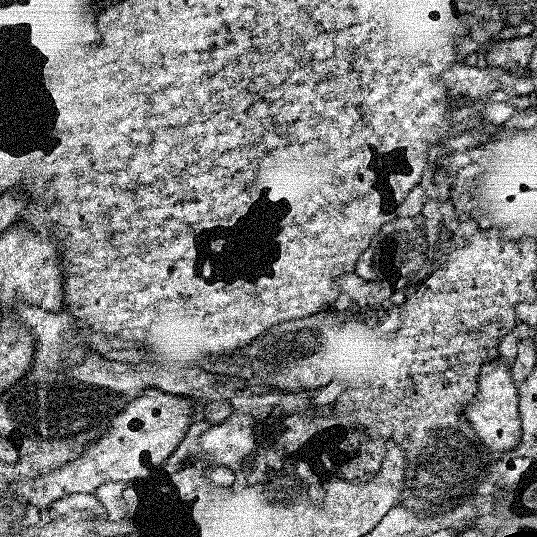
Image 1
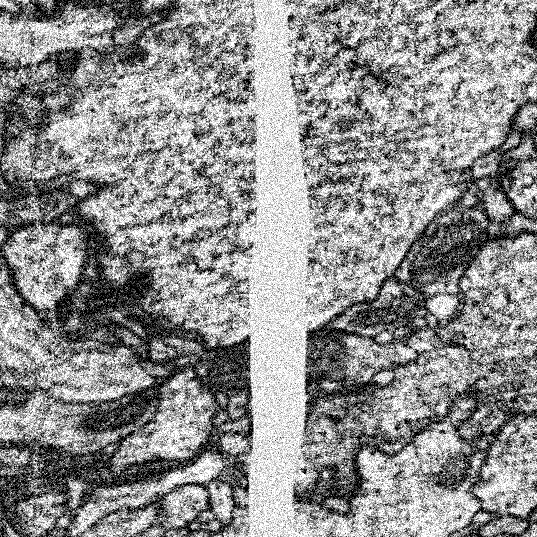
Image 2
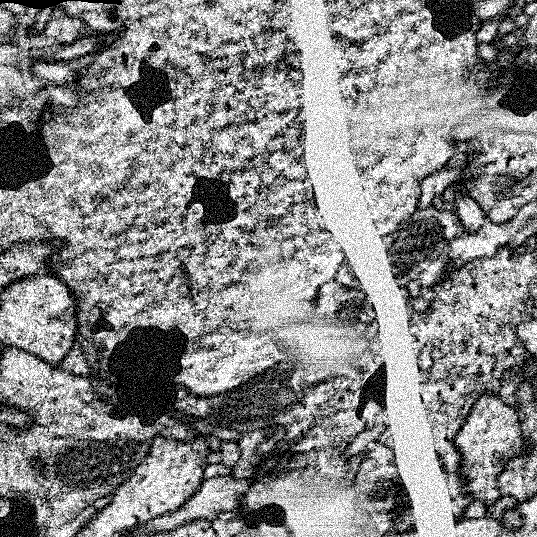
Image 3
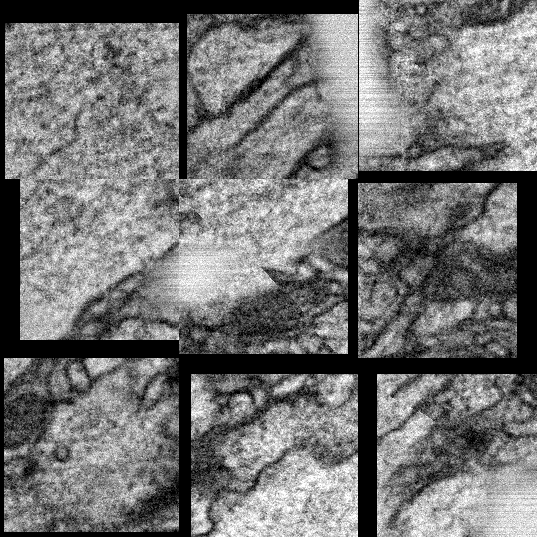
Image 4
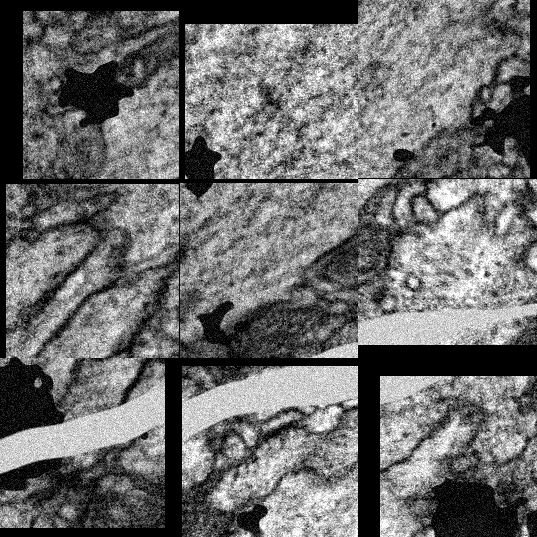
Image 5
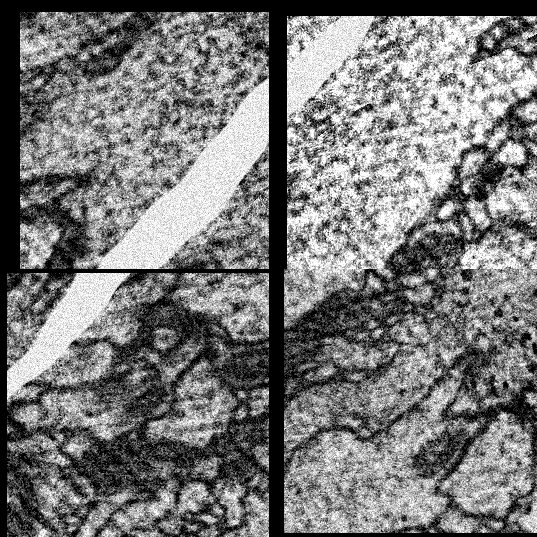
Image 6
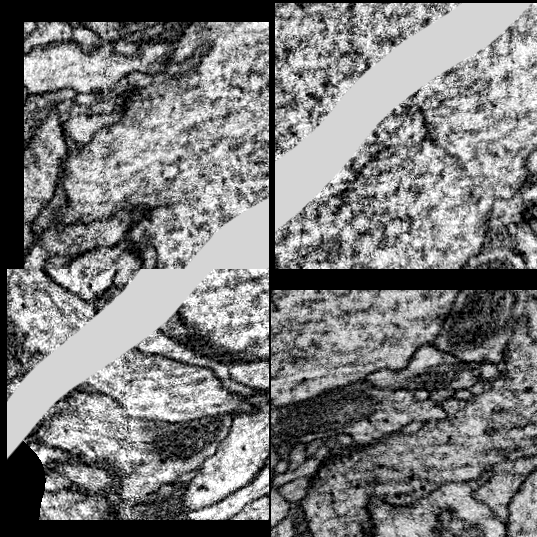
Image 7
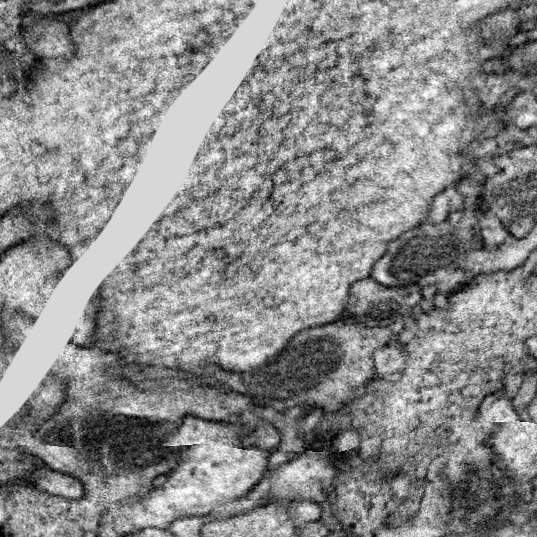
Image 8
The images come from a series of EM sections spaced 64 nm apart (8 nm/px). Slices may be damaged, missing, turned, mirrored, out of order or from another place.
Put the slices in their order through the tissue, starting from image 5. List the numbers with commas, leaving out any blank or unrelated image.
5, 4, 6, 2, 7, 3, 8, 1

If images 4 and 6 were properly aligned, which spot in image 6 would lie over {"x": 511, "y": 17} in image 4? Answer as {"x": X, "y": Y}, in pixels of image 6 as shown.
{"x": 123, "y": 64}

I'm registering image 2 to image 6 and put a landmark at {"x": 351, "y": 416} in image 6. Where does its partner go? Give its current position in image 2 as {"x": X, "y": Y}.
{"x": 376, "y": 425}

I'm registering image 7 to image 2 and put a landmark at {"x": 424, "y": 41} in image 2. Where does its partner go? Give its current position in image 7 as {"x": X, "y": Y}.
{"x": 459, "y": 81}

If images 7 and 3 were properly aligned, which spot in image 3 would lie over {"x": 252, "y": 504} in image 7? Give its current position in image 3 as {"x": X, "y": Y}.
{"x": 184, "y": 529}

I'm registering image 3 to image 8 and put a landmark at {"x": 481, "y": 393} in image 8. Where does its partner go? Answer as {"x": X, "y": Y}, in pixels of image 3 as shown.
{"x": 476, "y": 389}

